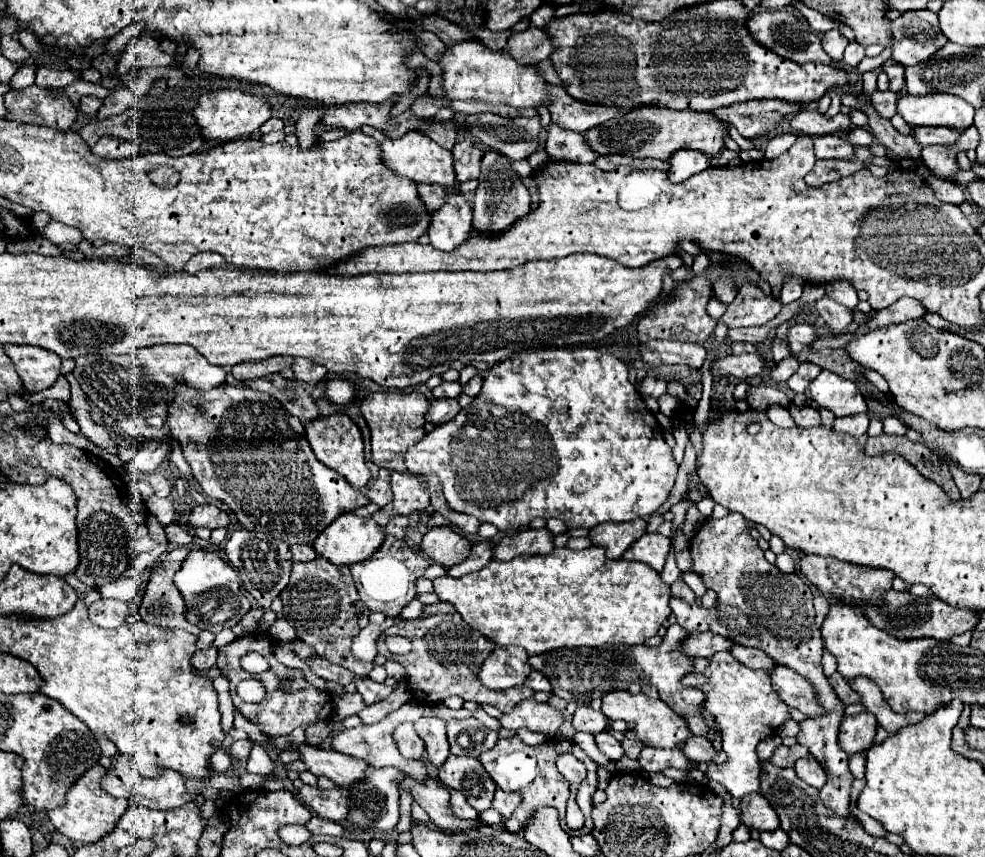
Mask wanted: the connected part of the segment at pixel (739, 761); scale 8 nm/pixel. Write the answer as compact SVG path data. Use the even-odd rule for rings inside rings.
M728 651L714 655L704 675L708 679L700 687L706 693L704 707L716 717L720 729L724 731L722 751L726 753L726 763L708 765L706 775L724 785L732 797L742 799L744 795L760 789L760 761L756 757L756 745L768 735L774 735L776 729L790 719L790 709L782 703L782 699L778 699L768 673L744 667Z

